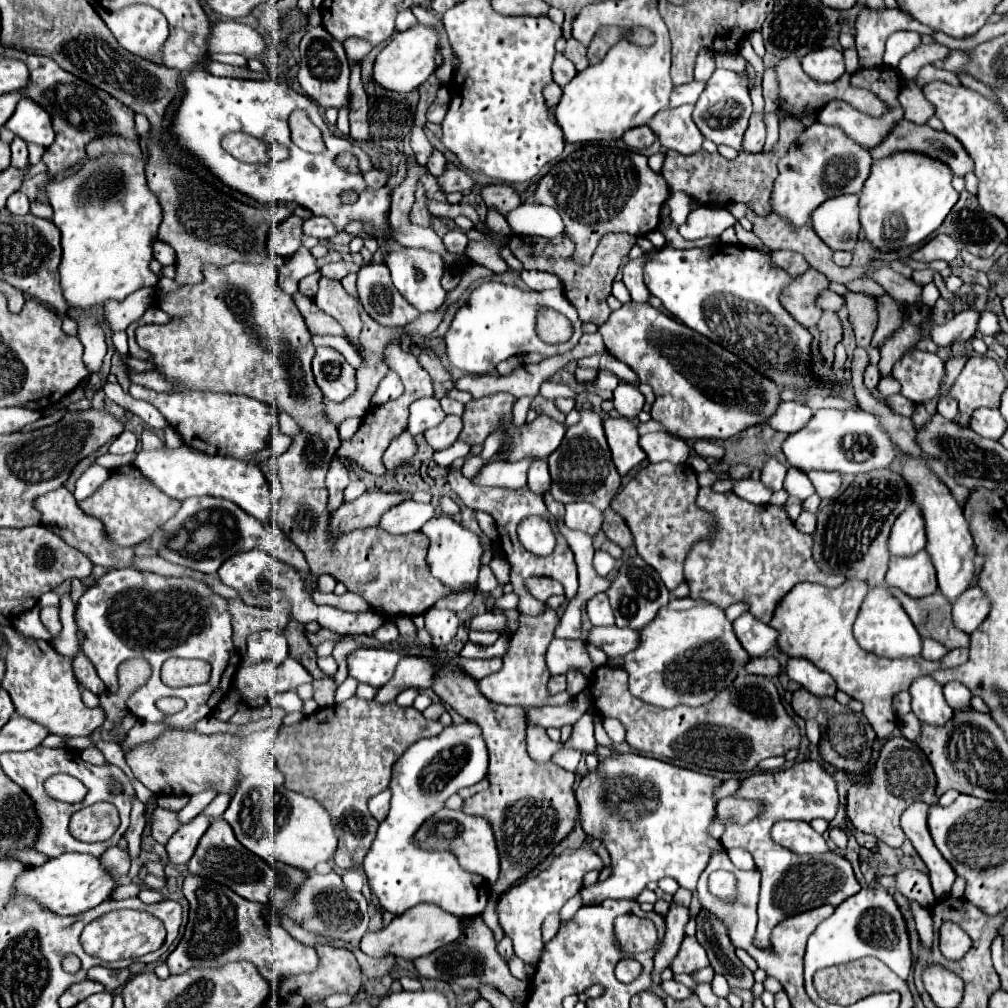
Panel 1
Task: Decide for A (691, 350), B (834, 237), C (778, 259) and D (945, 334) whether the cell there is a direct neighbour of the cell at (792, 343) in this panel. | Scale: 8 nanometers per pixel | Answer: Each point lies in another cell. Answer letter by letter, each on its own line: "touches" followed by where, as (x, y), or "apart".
A: touches (728, 350)
B: apart
C: touches (779, 267)
D: apart

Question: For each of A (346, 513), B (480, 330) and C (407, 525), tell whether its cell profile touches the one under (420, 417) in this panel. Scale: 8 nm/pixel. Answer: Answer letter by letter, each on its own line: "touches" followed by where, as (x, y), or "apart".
A: apart
B: apart
C: apart

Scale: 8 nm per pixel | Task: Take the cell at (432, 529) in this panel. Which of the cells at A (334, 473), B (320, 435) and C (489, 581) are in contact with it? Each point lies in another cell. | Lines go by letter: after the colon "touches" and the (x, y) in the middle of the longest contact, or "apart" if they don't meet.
A: apart
B: touches (429, 566)
C: touches (477, 577)

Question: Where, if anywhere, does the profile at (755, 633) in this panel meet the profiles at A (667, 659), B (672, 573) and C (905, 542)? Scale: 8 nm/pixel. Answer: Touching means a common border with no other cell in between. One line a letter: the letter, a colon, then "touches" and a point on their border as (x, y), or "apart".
A: touches (739, 640)
B: apart
C: apart

